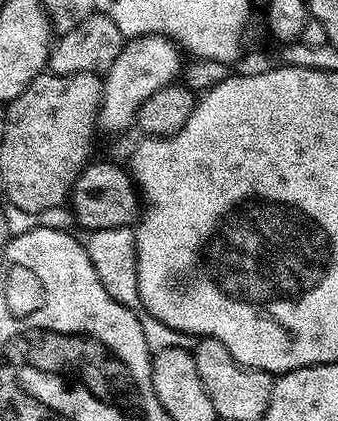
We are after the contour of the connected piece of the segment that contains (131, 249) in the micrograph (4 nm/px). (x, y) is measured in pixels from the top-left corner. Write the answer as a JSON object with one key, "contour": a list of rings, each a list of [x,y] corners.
{"contour":[[[111,227],[110,229],[94,229],[88,234],[89,241],[84,242],[87,255],[99,275],[99,283],[107,287],[107,295],[123,307],[127,307],[139,319],[139,327],[143,327],[143,339],[147,339],[147,347],[153,353],[163,351],[167,347],[179,347],[180,349],[192,350],[195,345],[195,338],[192,333],[175,331],[167,327],[151,311],[143,307],[139,297],[139,279],[137,278],[137,235],[130,227]]]}

